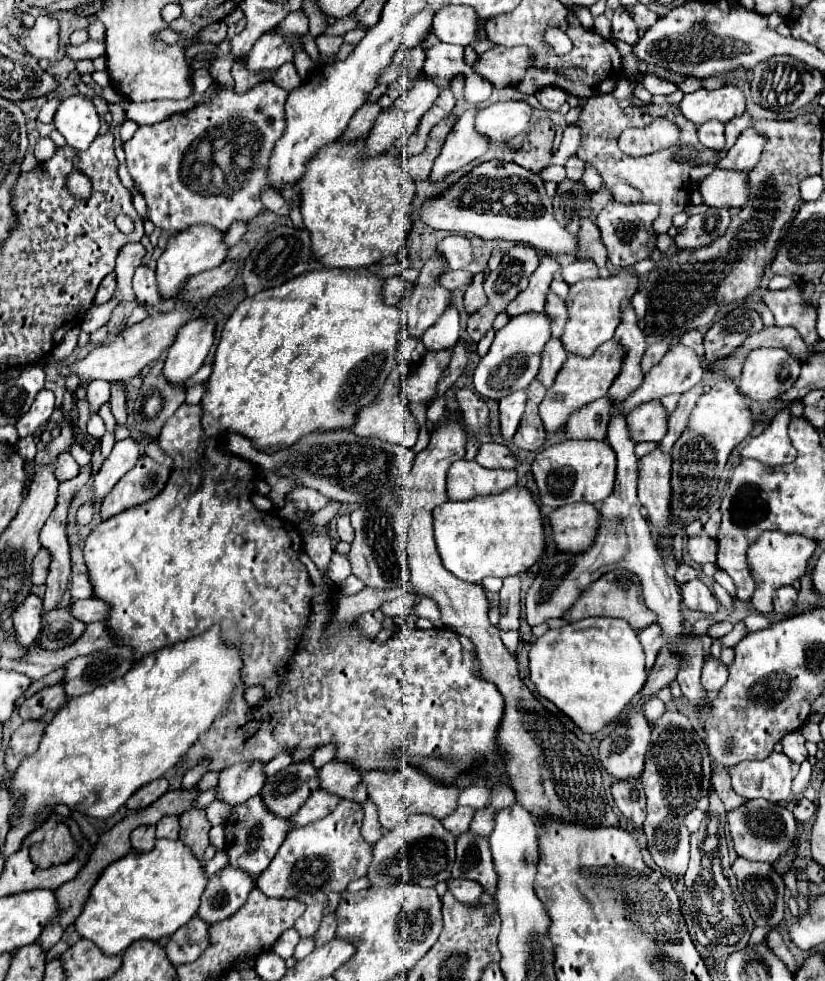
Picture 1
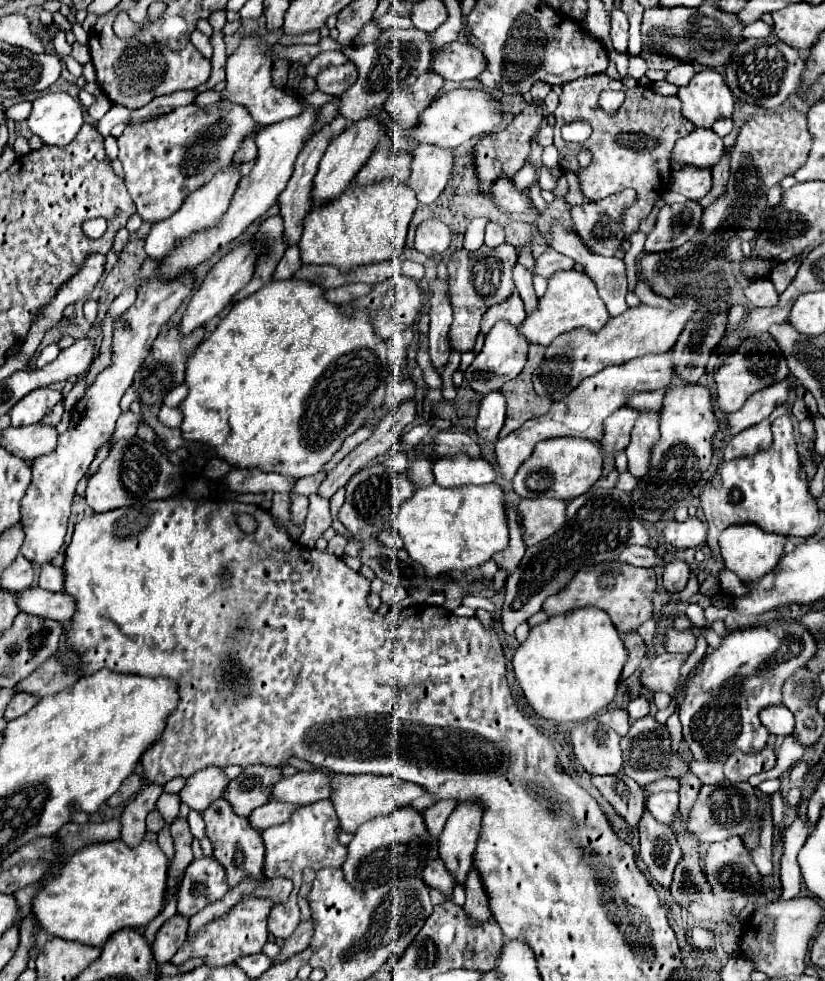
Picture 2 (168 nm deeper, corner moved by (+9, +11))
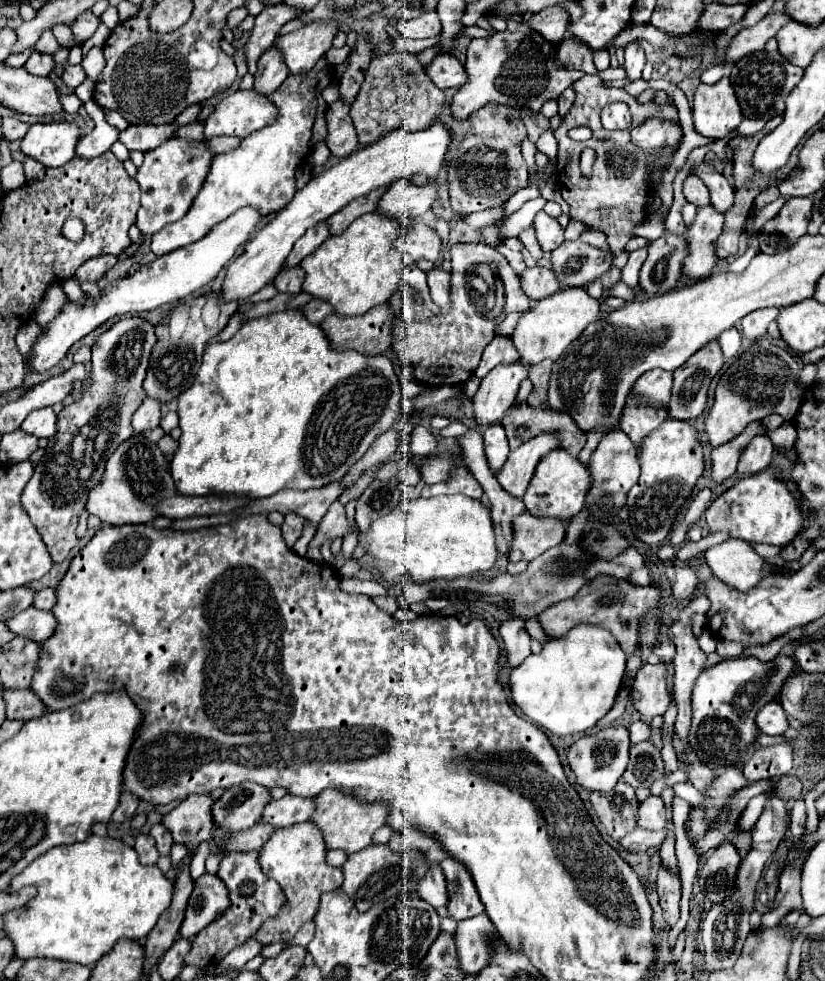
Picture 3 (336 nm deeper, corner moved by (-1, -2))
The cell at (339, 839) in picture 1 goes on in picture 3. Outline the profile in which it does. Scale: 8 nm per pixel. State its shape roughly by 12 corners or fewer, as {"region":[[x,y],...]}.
{"region":[[313,821],[281,827],[259,851],[287,905],[257,931],[291,941],[319,895],[341,887]]}

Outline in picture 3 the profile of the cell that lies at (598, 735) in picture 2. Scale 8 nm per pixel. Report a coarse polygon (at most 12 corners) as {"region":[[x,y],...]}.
{"region":[[629,729],[577,739],[567,755],[577,783],[609,791],[629,761]]}

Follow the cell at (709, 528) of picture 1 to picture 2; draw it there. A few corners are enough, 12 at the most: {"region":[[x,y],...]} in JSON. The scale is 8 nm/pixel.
{"region":[[771,422],[735,434],[725,460],[753,456],[771,446]]}

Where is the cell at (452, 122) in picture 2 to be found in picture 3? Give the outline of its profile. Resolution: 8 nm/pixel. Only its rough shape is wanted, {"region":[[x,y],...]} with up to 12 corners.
{"region":[[397,129],[299,189],[227,267],[221,303],[273,283],[305,229],[415,173],[453,135]]}

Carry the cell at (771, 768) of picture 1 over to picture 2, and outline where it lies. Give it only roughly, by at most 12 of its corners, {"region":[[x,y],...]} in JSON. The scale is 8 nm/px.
{"region":[[735,752],[725,762],[731,782],[771,770],[775,752]]}

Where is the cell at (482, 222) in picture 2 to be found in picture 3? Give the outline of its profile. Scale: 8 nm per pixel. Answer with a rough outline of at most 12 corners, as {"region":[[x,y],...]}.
{"region":[[545,199],[527,201],[500,225],[502,237],[517,237],[533,225]]}

